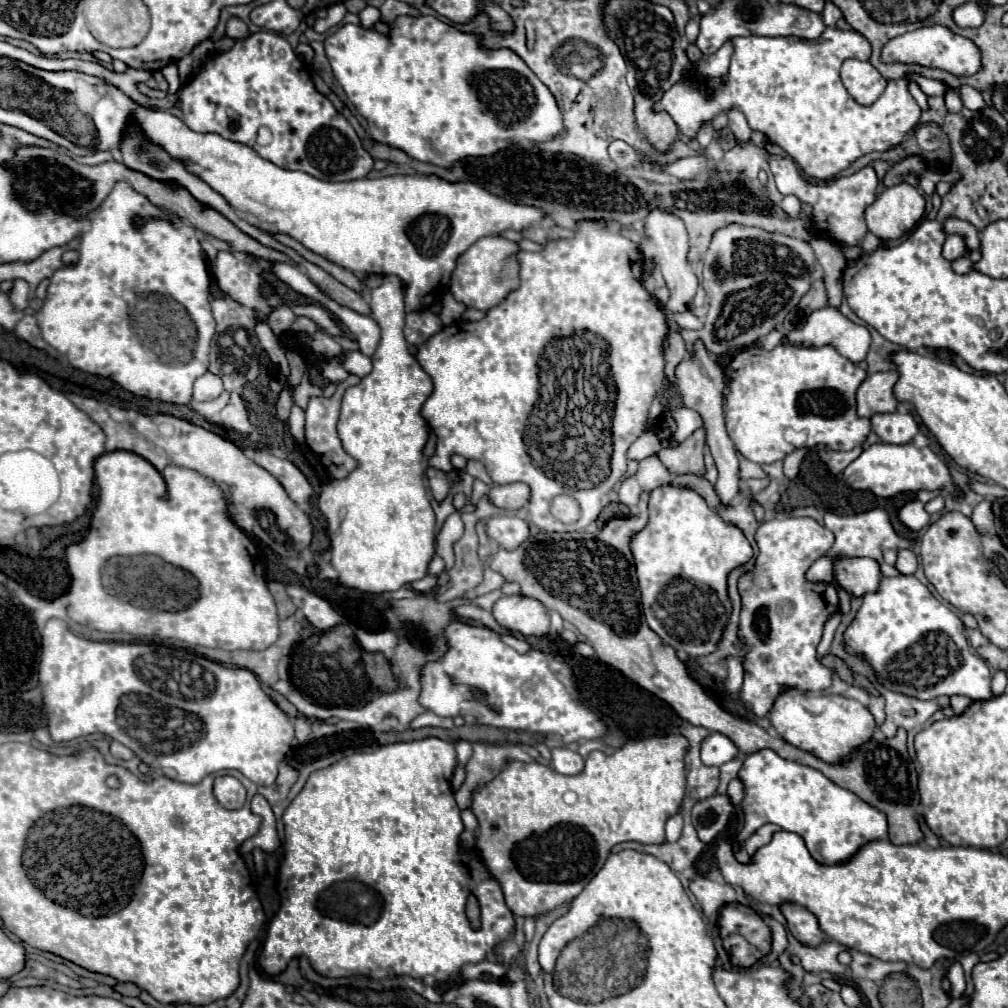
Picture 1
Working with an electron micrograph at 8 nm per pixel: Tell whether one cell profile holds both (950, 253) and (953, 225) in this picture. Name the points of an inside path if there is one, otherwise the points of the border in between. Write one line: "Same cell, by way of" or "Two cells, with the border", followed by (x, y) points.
Two cells, with the border (947, 235), (956, 234), (960, 235), (960, 237), (963, 237), (965, 239), (965, 244), (968, 251)

